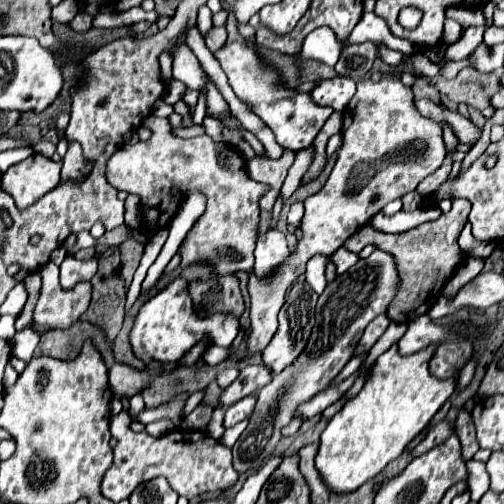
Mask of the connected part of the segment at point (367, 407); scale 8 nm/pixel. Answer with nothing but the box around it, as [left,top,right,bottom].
[316,343,456,493]

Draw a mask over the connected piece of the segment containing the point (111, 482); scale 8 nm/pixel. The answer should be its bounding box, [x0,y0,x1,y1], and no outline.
[100,413,238,503]

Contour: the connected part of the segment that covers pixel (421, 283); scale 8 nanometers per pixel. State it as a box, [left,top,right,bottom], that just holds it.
[344,199,472,323]

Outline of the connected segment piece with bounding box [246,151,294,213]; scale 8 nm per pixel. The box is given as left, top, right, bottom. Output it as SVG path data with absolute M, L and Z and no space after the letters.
M286 151L278 161L272 161L272 159L266 159L266 157L254 157L252 161L248 161L246 173L249 177L258 181L258 183L268 185L268 191L260 197L259 206L262 211L268 211L268 213L272 211L274 199L280 193L280 187L286 179L286 171L292 165L292 161L294 161L292 151Z

